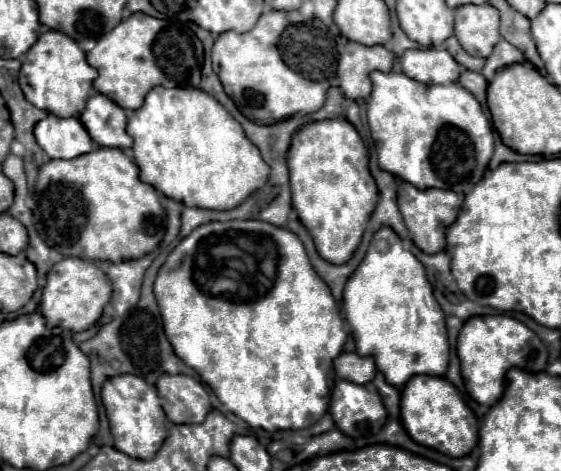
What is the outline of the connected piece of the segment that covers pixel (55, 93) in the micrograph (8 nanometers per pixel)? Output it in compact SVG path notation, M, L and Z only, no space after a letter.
M48 30L20 60L22 68L18 82L28 102L32 102L36 108L48 110L58 118L78 118L80 112L84 112L84 104L92 94L92 82L98 72L86 62L86 54L76 44L76 40L64 32Z

